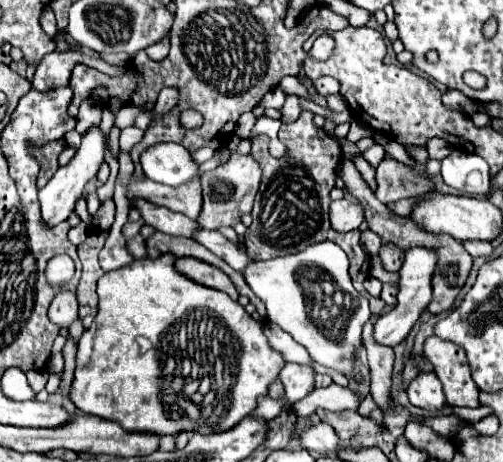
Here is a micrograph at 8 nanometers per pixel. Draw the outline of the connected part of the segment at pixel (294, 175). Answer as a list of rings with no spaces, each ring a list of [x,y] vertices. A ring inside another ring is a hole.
[[[303,110],[297,122],[283,124],[279,130],[279,140],[287,144],[289,156],[275,160],[269,156],[267,142],[255,138],[253,140],[253,152],[251,156],[257,158],[257,162],[263,168],[263,182],[255,198],[255,206],[251,210],[253,224],[245,232],[245,248],[251,258],[255,260],[271,260],[285,254],[295,254],[299,250],[305,250],[307,246],[315,242],[333,240],[339,244],[351,262],[351,282],[357,288],[361,296],[369,300],[373,315],[378,316],[385,306],[380,297],[371,296],[364,288],[365,278],[369,278],[371,270],[371,258],[365,254],[361,242],[359,242],[359,230],[339,234],[329,226],[329,202],[319,202],[319,194],[329,194],[335,186],[337,178],[337,166],[341,166],[343,152],[335,140],[321,128],[313,126],[313,112]],[[305,228],[305,230],[303,230]]]

